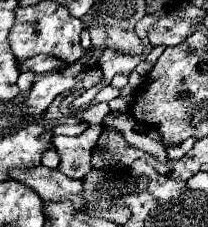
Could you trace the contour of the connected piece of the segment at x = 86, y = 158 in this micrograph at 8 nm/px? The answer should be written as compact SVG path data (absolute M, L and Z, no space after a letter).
M89 126L81 136L55 136L53 142L57 146L57 154L61 158L57 170L69 178L85 178L91 172L91 150L97 142L103 126Z

